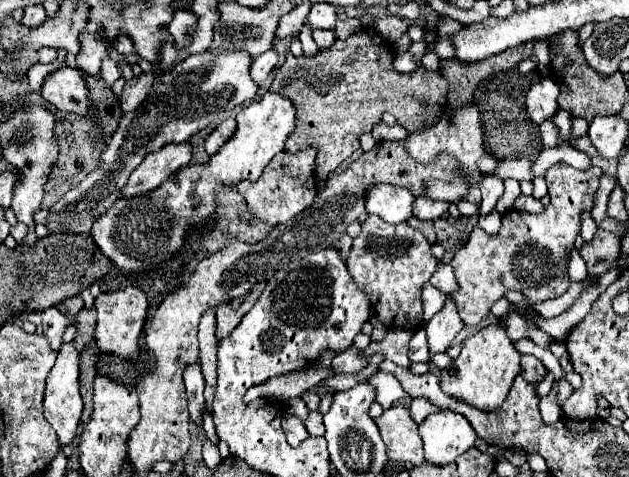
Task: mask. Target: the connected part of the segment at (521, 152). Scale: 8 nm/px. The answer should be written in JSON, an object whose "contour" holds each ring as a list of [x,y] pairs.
{"contour":[[[512,68],[512,72],[492,74],[490,78],[480,82],[480,88],[476,88],[476,98],[472,100],[472,104],[480,108],[482,128],[484,128],[484,148],[490,156],[498,160],[506,160],[506,158],[536,160],[538,154],[542,152],[540,128],[528,118],[524,106],[524,96],[528,88],[532,86],[532,82],[538,80],[540,80],[538,72],[530,72],[522,76],[516,68]]]}

